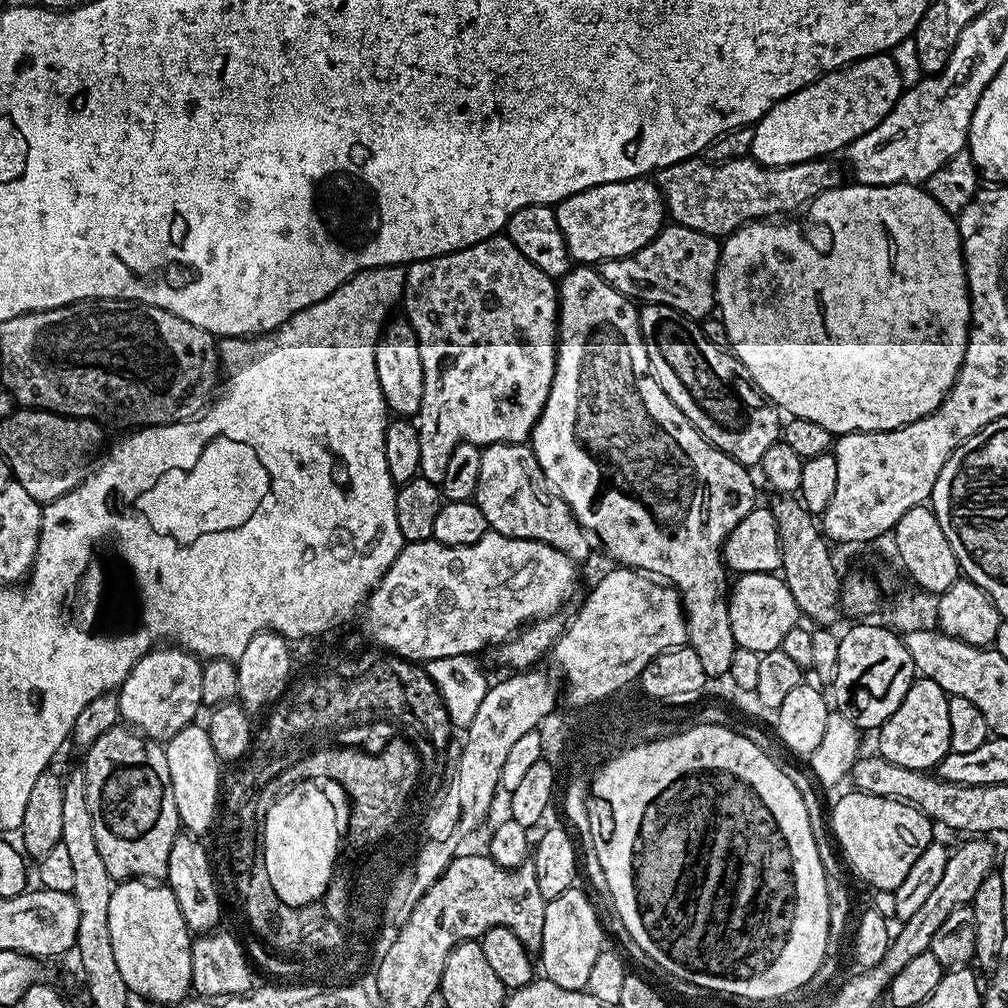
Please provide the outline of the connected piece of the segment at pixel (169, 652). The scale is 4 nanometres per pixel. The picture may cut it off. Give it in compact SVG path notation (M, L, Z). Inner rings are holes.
M156 646L147 652L130 670L130 674L118 689L120 701L120 715L125 721L136 724L168 724L183 726L193 723L197 719L196 711L201 711L202 705L202 664L190 652L185 652L179 646Z

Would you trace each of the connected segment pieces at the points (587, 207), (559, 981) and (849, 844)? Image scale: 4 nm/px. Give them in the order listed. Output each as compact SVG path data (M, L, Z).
M651 179L623 180L622 182L606 182L602 186L594 186L590 190L582 190L570 198L555 205L558 218L558 230L562 230L562 238L566 238L566 246L573 261L580 266L599 266L606 260L617 260L623 256L632 256L642 246L654 239L666 224L666 209L659 188Z
M580 886L567 888L562 894L558 894L558 898L547 901L546 922L542 922L542 946L538 953L539 967L540 964L544 967L543 975L547 980L565 990L585 991L590 982L590 969L605 947L600 916L596 913L591 898Z
M848 790L832 808L832 832L840 843L840 852L844 855L845 862L852 867L852 872L858 879L865 880L870 887L877 888L880 892L888 892L887 894L895 893L896 888L902 886L906 874L910 874L910 866L918 862L918 854L922 854L922 850L926 850L926 846L933 843L932 828L934 829L933 821L914 805L865 792Z

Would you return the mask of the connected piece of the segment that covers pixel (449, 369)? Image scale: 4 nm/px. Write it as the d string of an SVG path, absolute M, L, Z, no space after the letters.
M497 234L491 236L488 240L483 240L474 245L473 248L463 248L457 252L448 252L445 256L435 256L429 260L415 260L414 263L407 265L404 272L404 298L402 301L403 315L406 317L408 325L414 330L414 334L420 343L420 353L422 354L422 374L424 375L424 389L422 390L422 406L418 413L418 443L422 450L422 458L420 459L419 475L425 476L430 482L440 485L442 482L442 474L446 474L446 462L450 462L450 454L462 442L487 442L488 444L523 444L531 437L534 426L538 422L538 418L542 414L542 410L546 406L546 398L550 394L550 386L554 382L554 370L556 369L556 342L558 339L558 284L551 276L547 276L542 270L538 270L538 266L534 266L534 262L530 262L530 258L526 258L526 254L522 254L522 250L518 250L518 246L514 246L514 242L510 242L507 235Z

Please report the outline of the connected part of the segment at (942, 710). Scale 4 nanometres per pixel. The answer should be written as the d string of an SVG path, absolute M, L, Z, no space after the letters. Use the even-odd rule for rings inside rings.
M923 678L913 679L910 690L906 690L906 698L890 714L890 718L878 729L880 735L879 755L885 756L898 766L906 766L910 770L935 769L942 762L950 746L950 706L948 693L938 686L938 682Z

